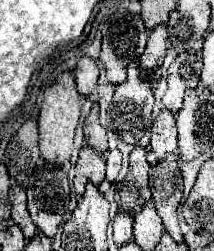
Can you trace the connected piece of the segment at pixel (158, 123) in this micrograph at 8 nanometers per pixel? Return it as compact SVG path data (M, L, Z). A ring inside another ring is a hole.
M163 109L155 117L153 127L151 127L151 151L157 155L157 159L163 159L175 147L177 147L175 115L171 115L171 111Z

